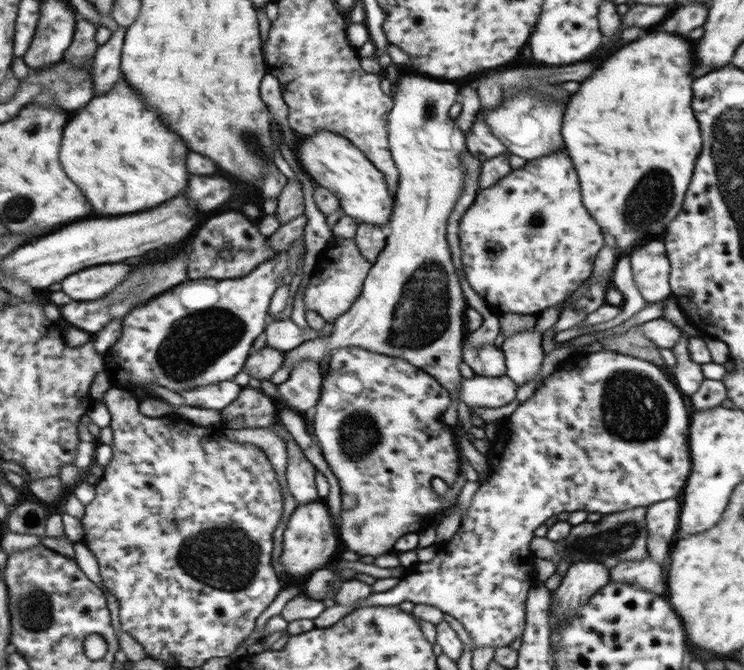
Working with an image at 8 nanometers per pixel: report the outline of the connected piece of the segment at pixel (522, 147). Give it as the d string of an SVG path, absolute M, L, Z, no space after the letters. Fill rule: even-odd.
M519 93L510 97L506 103L496 107L486 116L487 126L512 155L526 158L526 161L550 156L564 146L561 127L566 111L566 103L548 103L542 96L535 93Z

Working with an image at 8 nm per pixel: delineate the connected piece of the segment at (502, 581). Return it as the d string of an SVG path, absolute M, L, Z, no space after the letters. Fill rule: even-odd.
M602 350L586 354L584 359L578 362L576 368L572 368L572 370L558 368L548 378L544 379L544 384L536 389L526 402L518 405L516 410L505 419L498 439L491 444L490 448L489 468L494 473L474 493L472 504L468 508L468 514L462 518L459 529L448 543L448 546L442 546L442 550L438 552L438 556L434 560L418 564L418 572L422 572L422 574L416 574L416 564L414 564L414 574L410 574L406 580L402 580L398 586L394 586L388 592L372 594L370 598L364 600L362 606L396 606L400 605L401 602L406 602L406 600L413 602L415 606L436 606L446 615L454 617L464 625L476 648L479 649L490 645L494 646L494 648L508 646L518 634L522 636L524 622L527 622L527 618L524 618L524 616L527 616L527 606L524 606L524 602L526 602L526 594L531 592L532 584L534 584L534 574L526 574L526 572L534 570L535 559L534 556L520 556L520 554L530 554L530 540L534 536L534 530L546 522L549 517L556 516L560 512L571 513L583 510L587 513L600 512L602 515L608 515L630 510L630 508L649 507L657 502L676 498L682 492L682 488L687 486L687 481L692 471L692 462L690 462L691 448L688 448L688 426L691 426L690 418L688 418L688 408L686 408L686 402L684 402L682 394L662 374L660 366L648 362L647 359L620 354L620 352ZM510 568L522 570L522 572L504 574L504 570L510 570Z

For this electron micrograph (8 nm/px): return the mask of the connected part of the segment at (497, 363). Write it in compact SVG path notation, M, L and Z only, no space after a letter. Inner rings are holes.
M494 344L481 348L464 346L464 362L476 375L502 377L507 374L507 358Z

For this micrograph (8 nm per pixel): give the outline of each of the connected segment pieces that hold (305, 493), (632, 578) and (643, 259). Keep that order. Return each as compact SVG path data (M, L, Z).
M286 440L288 449L288 466L286 466L286 480L290 493L298 505L310 504L320 498L316 486L316 469L306 458L304 450L296 440Z
M650 556L644 560L632 560L614 565L610 577L612 582L632 584L656 596L665 594L667 590L667 584L662 577L662 566Z
M662 238L629 253L633 279L646 302L664 301L671 295L671 264Z

